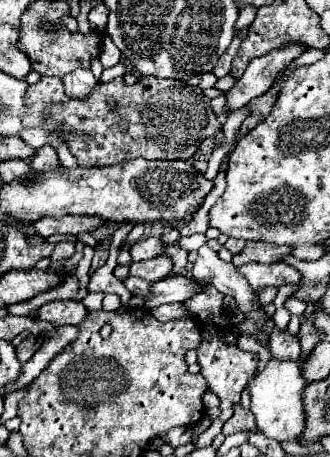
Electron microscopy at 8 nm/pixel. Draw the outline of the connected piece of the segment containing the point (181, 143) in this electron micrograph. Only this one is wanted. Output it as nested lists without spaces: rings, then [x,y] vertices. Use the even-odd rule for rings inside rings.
[[[44,76],[38,84],[28,88],[26,104],[32,108],[22,120],[24,126],[56,128],[62,124],[66,132],[76,136],[70,152],[82,166],[112,166],[132,158],[188,160],[206,138],[222,130],[204,90],[170,78],[140,76],[132,86],[126,84],[124,78],[116,78],[114,82],[98,84],[88,98],[72,100],[64,96],[62,80]],[[50,102],[54,102],[54,108],[44,122],[42,112]],[[86,136],[90,136],[90,144],[84,144]]]

